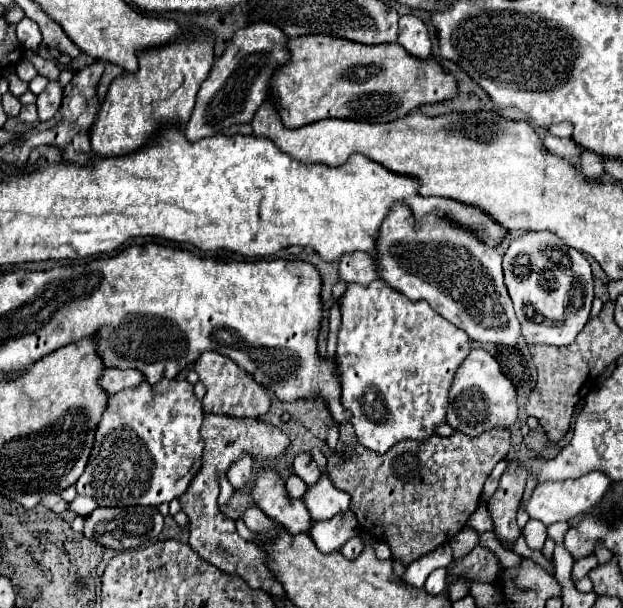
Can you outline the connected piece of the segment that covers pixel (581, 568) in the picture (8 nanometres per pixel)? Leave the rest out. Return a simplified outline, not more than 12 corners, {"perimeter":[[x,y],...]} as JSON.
{"perimeter":[[585,556],[573,564],[571,580],[581,580],[599,562]]}

